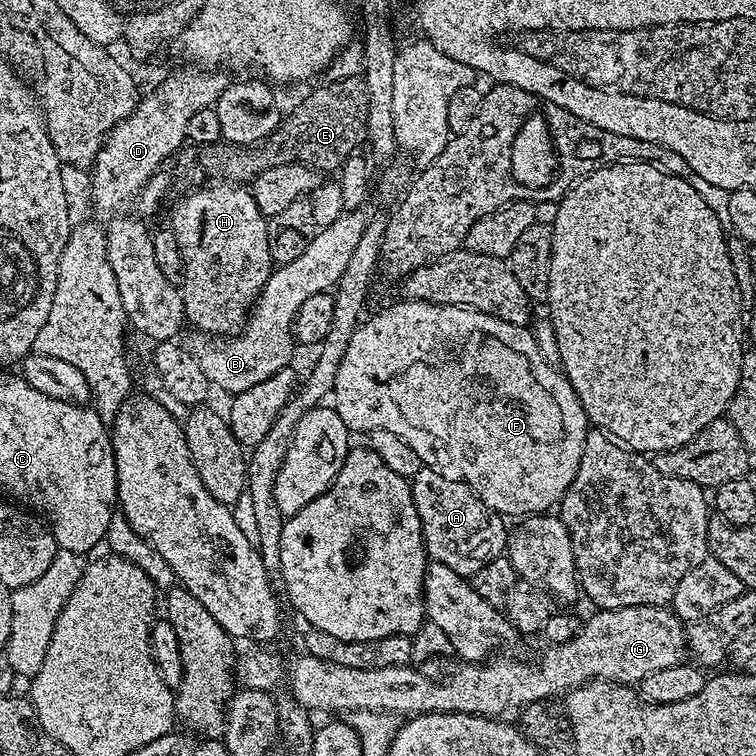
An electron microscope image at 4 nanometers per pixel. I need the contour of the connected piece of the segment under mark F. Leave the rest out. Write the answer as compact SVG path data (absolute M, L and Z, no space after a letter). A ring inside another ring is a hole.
M403 298L397 301L397 304L382 309L377 316L370 317L368 321L365 319L354 330L353 338L350 339L346 354L338 368L331 395L336 398L336 413L342 418L342 422L346 422L349 433L367 434L374 430L390 430L390 434L398 434L398 438L402 438L402 442L406 442L406 446L410 446L414 449L414 454L418 454L423 467L442 474L442 478L460 480L466 486L470 486L470 490L476 492L489 512L501 517L527 518L555 509L566 494L570 482L574 482L578 474L578 462L582 462L582 450L586 446L586 438L590 431L586 410L563 371L555 364L548 364L546 358L542 358L531 331L525 326L514 325L500 317L492 317L476 309L458 305L431 304L425 300Z

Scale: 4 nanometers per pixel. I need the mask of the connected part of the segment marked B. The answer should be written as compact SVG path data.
M360 210L345 212L330 226L319 229L300 257L294 258L294 262L289 264L279 265L273 271L272 277L257 296L242 331L231 338L216 338L208 342L204 352L199 353L199 358L202 370L206 370L209 385L216 387L217 384L227 394L235 394L250 390L250 386L258 386L258 382L266 382L266 378L278 370L289 367L298 310L302 302L310 298L310 294L336 288L342 272L349 264L350 254L362 236L366 223L363 214Z

